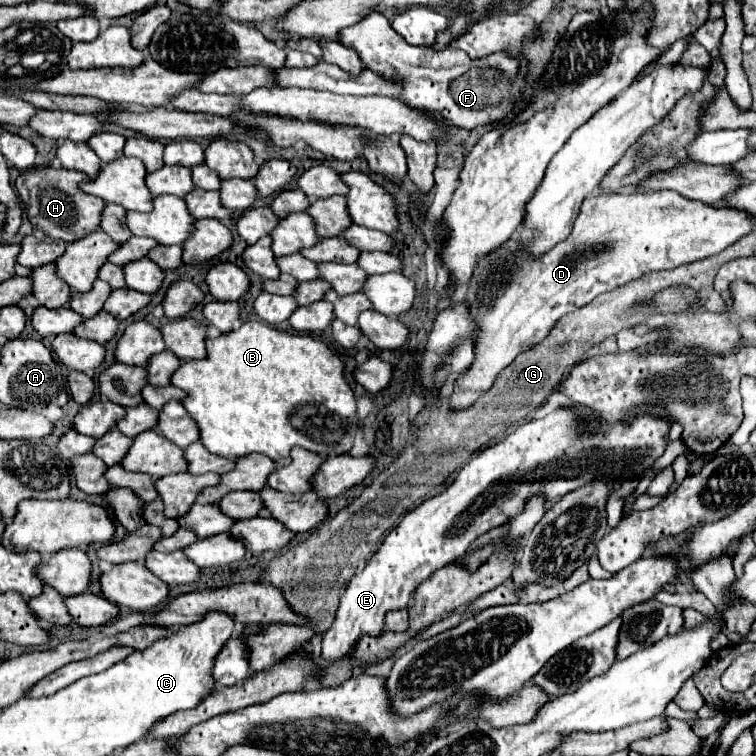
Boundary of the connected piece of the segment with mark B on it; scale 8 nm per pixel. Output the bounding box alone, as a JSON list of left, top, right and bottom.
[171,322,361,466]

